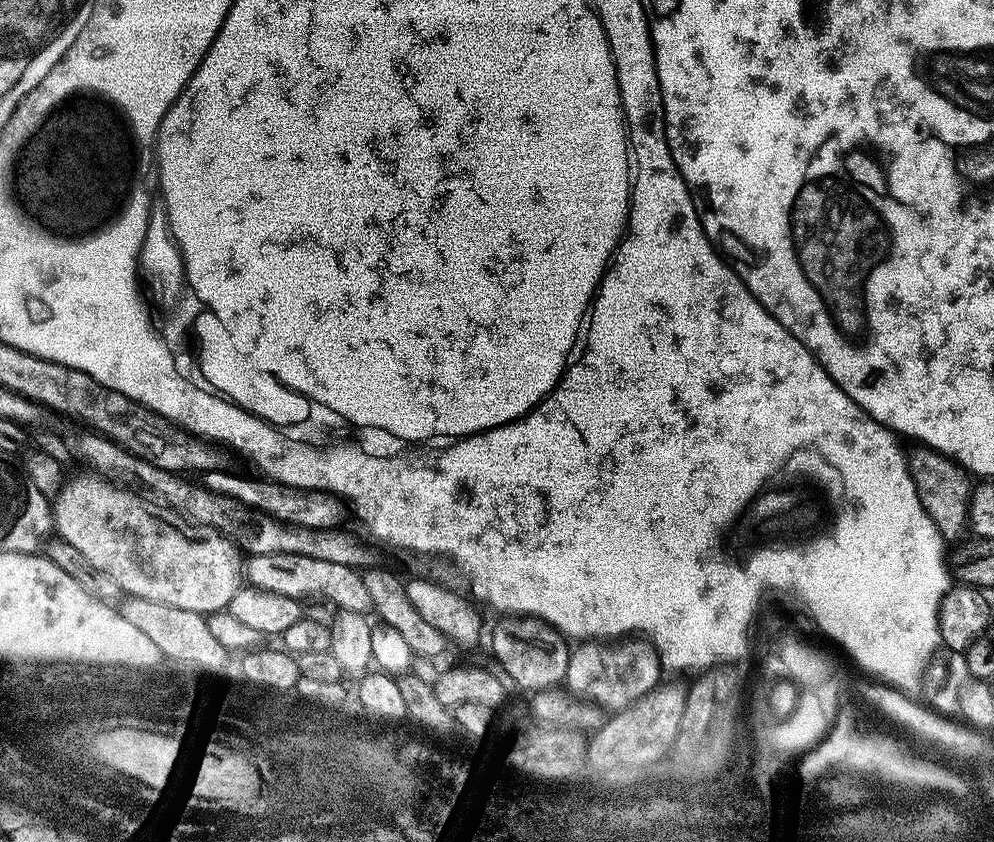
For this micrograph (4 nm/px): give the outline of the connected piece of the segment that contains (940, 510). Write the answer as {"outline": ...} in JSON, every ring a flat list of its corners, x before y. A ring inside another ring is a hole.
{"outline":[[923,446,911,453,910,467,916,488,920,491,920,501,930,518,938,526,938,530,944,535,945,541,963,541,964,535,970,532,970,513,972,510,972,493,974,491,974,480,969,473,965,472,962,465,957,464,949,456,943,456,935,452,933,448]]}

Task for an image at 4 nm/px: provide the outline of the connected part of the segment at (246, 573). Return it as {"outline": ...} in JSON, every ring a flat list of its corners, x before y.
{"outline":[[271,552,248,556,242,564,242,576,251,587,269,591,270,594,284,594,286,598,294,598,301,602,307,602,308,599,314,600,313,602,327,602,329,605,335,605,340,612,354,611,368,614,373,611,363,575,350,566,338,566,338,562,322,562,322,558,308,558,302,554]]}

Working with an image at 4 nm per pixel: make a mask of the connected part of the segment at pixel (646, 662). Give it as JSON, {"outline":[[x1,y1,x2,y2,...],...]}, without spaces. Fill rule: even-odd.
{"outline":[[616,642,579,643,571,649,568,658,567,691,571,695,608,714,619,713,624,708,629,708,632,704,636,704,641,698,658,688,658,685,661,683,660,672,662,673,660,657,657,656,655,648,646,642,640,643,624,644,621,648,616,645]]}

